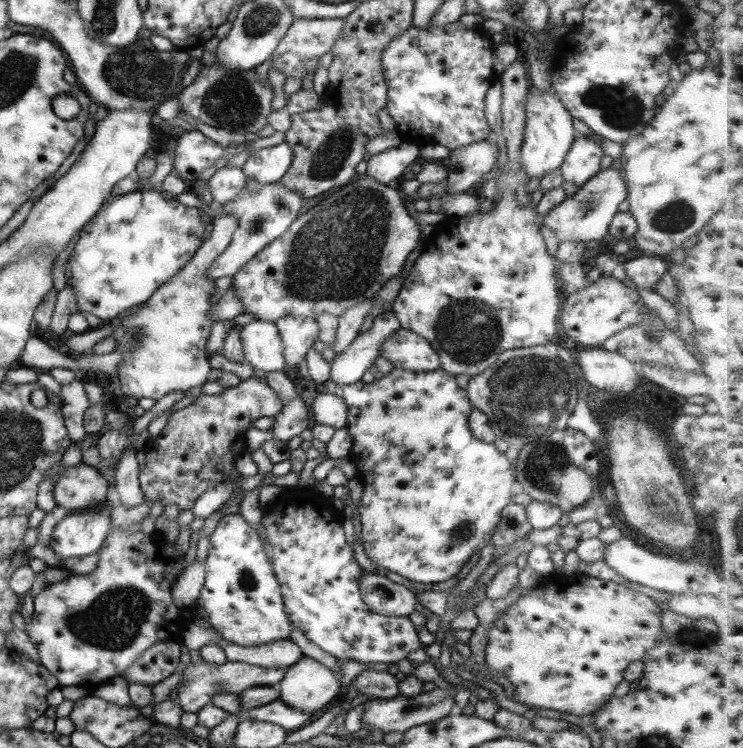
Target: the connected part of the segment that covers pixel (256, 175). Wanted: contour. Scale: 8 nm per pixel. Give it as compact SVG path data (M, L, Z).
M285 142L261 148L254 152L241 167L245 178L253 179L257 185L278 182L291 165L293 152Z

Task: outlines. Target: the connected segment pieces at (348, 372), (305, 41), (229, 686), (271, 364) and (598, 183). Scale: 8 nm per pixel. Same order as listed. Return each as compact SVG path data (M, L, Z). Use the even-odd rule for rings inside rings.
M389 311L377 315L369 329L359 332L339 354L330 362L328 379L339 389L347 384L359 382L372 360L378 356L382 340L390 335L400 324L397 317Z
M294 18L287 32L282 36L269 59L272 67L280 70L283 78L301 79L305 74L313 75L314 69L319 66L317 59L328 52L332 42L340 35L344 25L344 18L303 20Z
M186 662L186 668L181 670L181 686L177 688L176 704L181 708L182 712L195 713L211 703L213 696L217 695L219 691L225 691L226 693L240 695L243 690L250 687L267 686L271 687L277 684L283 674L287 672L285 669L271 669L260 668L257 666L251 666L239 662L225 662L225 664L211 665L207 662L197 662L197 664L191 664Z
M253 319L239 329L246 363L265 373L287 371L280 336L274 323Z
M611 168L600 170L585 184L577 188L573 196L565 197L553 210L549 210L541 220L541 224L549 228L555 234L557 244L562 242L589 242L589 240L601 240L608 234L608 227L613 216L618 212L617 206L625 200L625 185L621 181L619 170Z

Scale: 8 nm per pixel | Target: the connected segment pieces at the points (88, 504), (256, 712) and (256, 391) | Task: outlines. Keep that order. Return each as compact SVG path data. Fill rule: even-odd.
M81 462L66 467L52 486L52 497L57 507L67 512L84 511L106 506L110 485L93 467Z
M279 700L242 712L249 719L268 722L269 724L276 724L288 732L292 732L303 727L305 720L313 719L312 714L299 712L299 710L295 710L295 708L291 709Z
M251 376L245 380L240 380L237 386L223 387L219 394L205 395L203 393L200 393L198 397L195 397L191 404L182 409L172 411L171 414L169 414L169 416L167 416L166 418L167 430L165 430L165 427L163 427L161 429L161 432L159 432L159 434L155 438L152 438L147 444L143 446L146 461L143 469L138 472L138 483L143 496L147 500L151 500L154 505L159 505L161 508L164 508L168 504L175 504L175 506L179 508L180 512L181 510L190 509L193 501L204 490L216 487L217 485L233 485L234 492L230 494L230 498L233 497L234 494L243 493L242 488L238 486L238 482L243 478L243 476L239 475L237 471L235 471L234 461L239 458L241 454L246 452L246 448L244 445L244 434L247 428L251 427L251 422L257 420L257 418L263 418L263 416L274 417L281 408L282 398L266 383L266 380L263 377Z

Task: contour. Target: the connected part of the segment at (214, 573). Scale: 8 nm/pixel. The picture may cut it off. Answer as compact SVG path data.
M239 513L223 515L208 537L209 547L204 560L205 578L193 608L200 606L207 613L207 621L227 642L237 646L260 646L277 640L288 639L291 624L283 612L284 604L271 565L262 551L260 537L249 527Z

